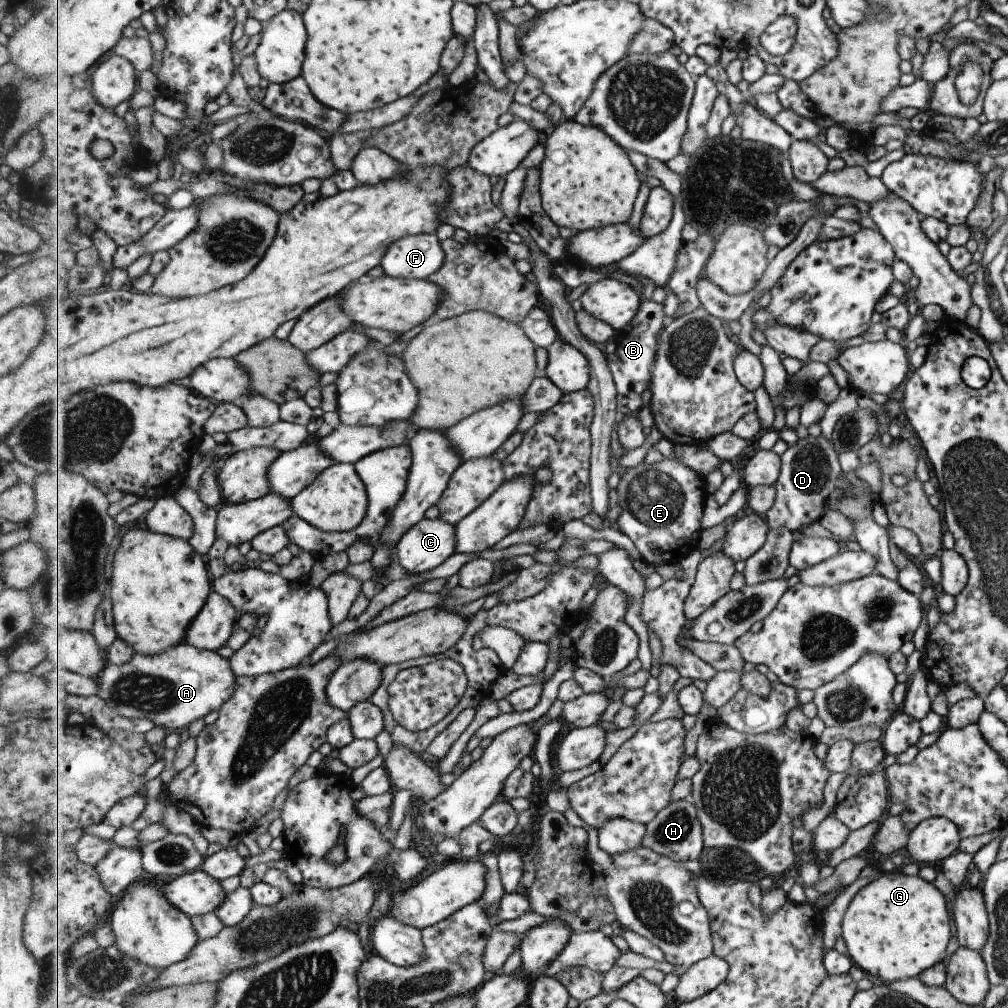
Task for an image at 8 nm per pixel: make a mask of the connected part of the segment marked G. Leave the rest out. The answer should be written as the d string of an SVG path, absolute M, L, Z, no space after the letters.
M882 872L868 884L860 888L851 898L840 922L840 937L843 939L846 954L853 965L864 975L885 985L916 977L921 971L938 963L944 957L949 942L947 925L947 904L943 895L917 875L908 876L897 872Z

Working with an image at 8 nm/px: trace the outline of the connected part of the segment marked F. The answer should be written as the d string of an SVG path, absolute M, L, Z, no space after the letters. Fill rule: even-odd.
M421 233L398 240L389 247L381 266L398 279L426 279L443 268L446 252L435 233Z

